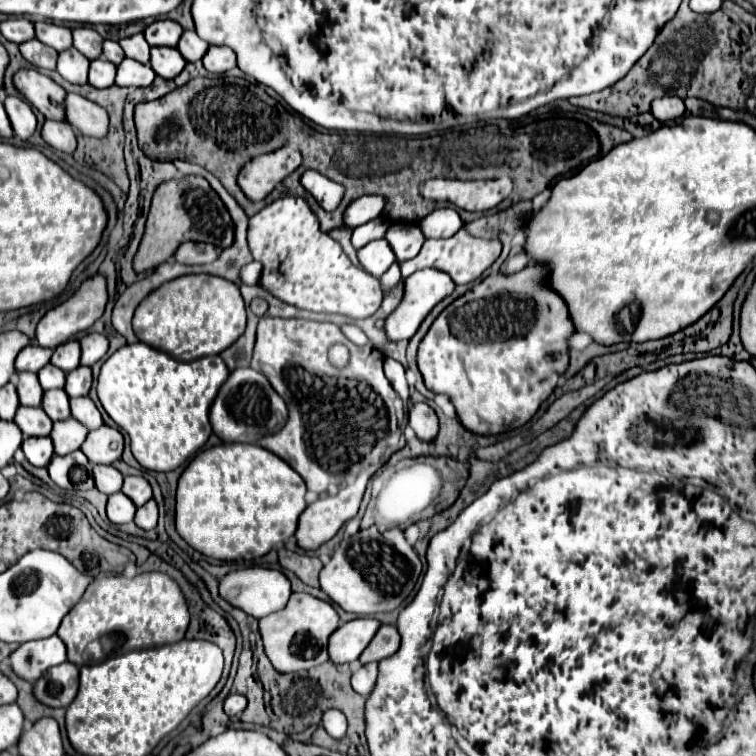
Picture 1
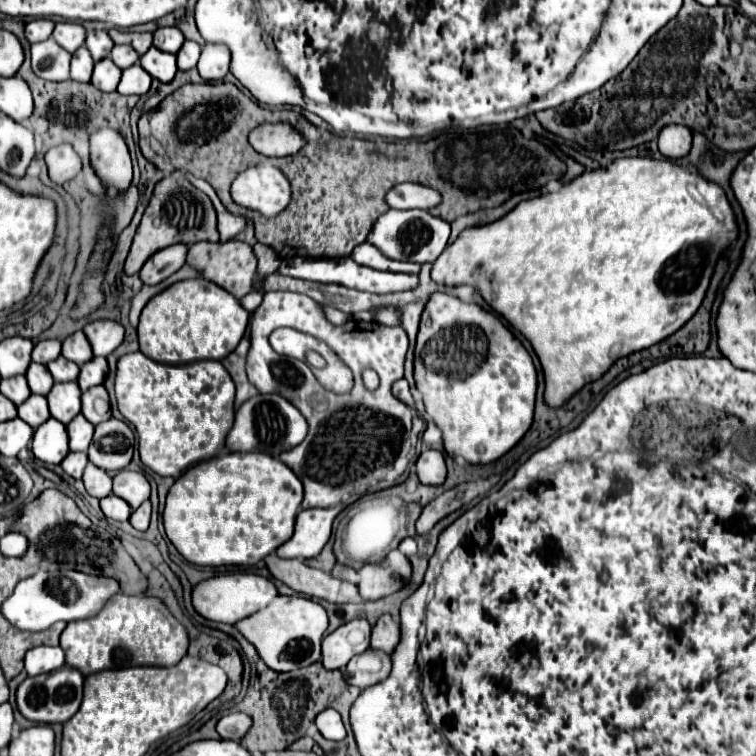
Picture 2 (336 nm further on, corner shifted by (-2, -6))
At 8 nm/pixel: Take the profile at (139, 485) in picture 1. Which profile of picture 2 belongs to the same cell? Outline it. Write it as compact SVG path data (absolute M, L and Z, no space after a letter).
M123 469L113 477L113 493L125 499L131 509L137 509L149 499L149 481L137 471Z

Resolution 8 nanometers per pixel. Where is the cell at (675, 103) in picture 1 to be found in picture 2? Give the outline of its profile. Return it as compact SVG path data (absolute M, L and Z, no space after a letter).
M671 123L669 127L663 127L659 133L659 151L667 159L679 159L685 157L691 149L691 129Z

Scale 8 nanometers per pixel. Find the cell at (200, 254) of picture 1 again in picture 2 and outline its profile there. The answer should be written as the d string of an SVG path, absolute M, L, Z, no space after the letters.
M179 243L179 245L165 247L155 255L151 255L151 259L147 259L139 275L145 285L155 285L171 277L177 269L181 269L185 265L185 259L187 259L187 245Z

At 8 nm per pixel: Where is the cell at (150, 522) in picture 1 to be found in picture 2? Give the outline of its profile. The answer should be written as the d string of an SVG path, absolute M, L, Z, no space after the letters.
M145 501L139 509L133 511L131 515L131 525L137 529L137 531L147 531L149 527L149 519L151 519L151 501Z

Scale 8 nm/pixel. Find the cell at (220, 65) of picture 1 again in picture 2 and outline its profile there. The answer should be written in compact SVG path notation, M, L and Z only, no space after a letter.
M207 43L201 49L201 59L197 63L199 75L205 81L223 79L229 73L229 61L231 61L231 53L227 51L225 45L211 45L211 43Z

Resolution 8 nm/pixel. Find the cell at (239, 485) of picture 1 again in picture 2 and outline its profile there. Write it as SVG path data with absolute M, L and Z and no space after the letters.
M223 453L187 469L169 489L163 525L175 549L195 565L255 565L291 539L297 511L303 501L303 485L291 469L267 453Z

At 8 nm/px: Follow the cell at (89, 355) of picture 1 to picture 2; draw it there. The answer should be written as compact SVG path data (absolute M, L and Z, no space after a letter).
M91 321L83 327L95 357L111 355L123 341L125 329L115 321Z

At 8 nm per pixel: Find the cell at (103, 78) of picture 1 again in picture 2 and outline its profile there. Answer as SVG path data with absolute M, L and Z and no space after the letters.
M109 57L107 59L101 59L99 63L95 63L91 83L99 91L115 91L119 79L121 79L121 69L115 67L115 63Z

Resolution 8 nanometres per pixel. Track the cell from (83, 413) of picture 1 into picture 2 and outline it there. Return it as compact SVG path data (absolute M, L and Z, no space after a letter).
M103 385L91 387L81 395L81 413L85 415L85 419L93 425L99 425L101 421L107 421L111 417L109 411L109 395L105 391Z

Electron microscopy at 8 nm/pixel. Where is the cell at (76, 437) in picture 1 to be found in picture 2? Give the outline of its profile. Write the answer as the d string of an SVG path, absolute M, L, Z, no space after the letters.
M79 413L69 425L69 451L87 451L91 439L93 439L93 425Z

